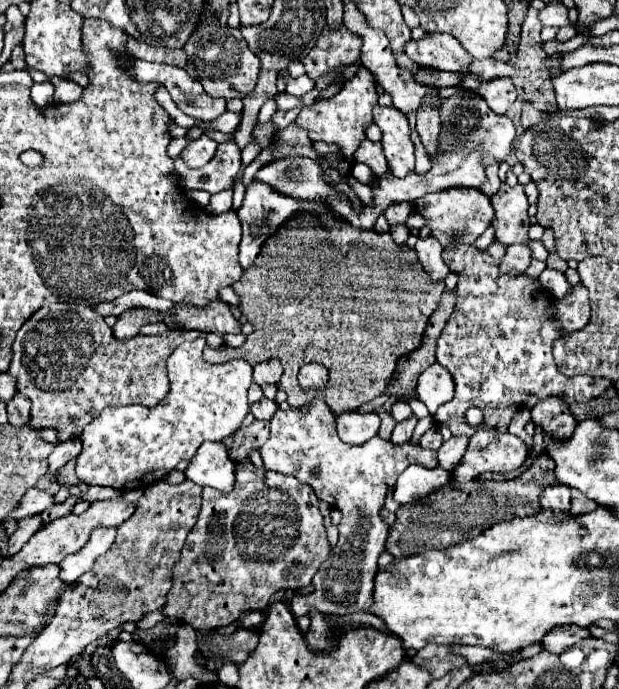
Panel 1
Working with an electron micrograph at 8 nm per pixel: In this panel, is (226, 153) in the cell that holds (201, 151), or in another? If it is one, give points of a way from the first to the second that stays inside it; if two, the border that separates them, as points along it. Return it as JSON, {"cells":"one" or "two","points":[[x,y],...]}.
{"cells":"two","points":[[179,158],[190,169],[199,169],[212,160],[218,143]]}

